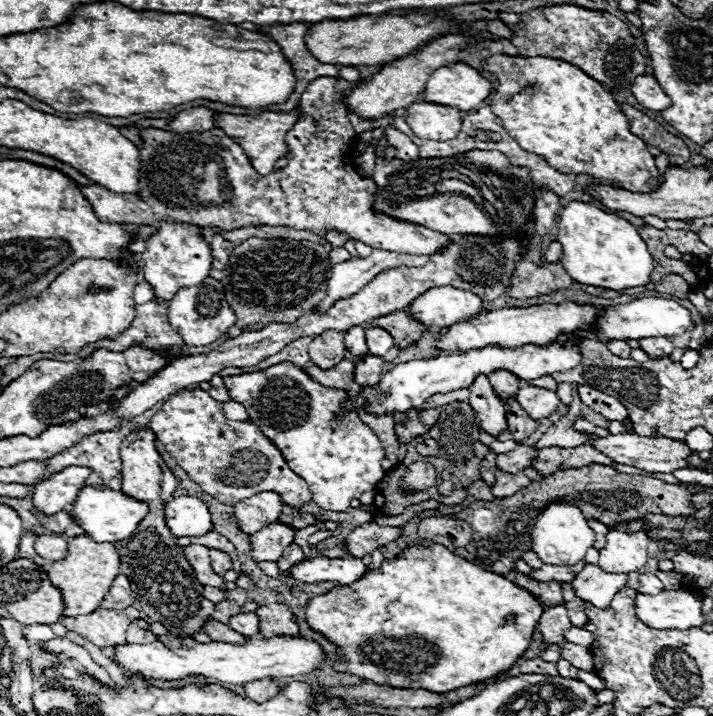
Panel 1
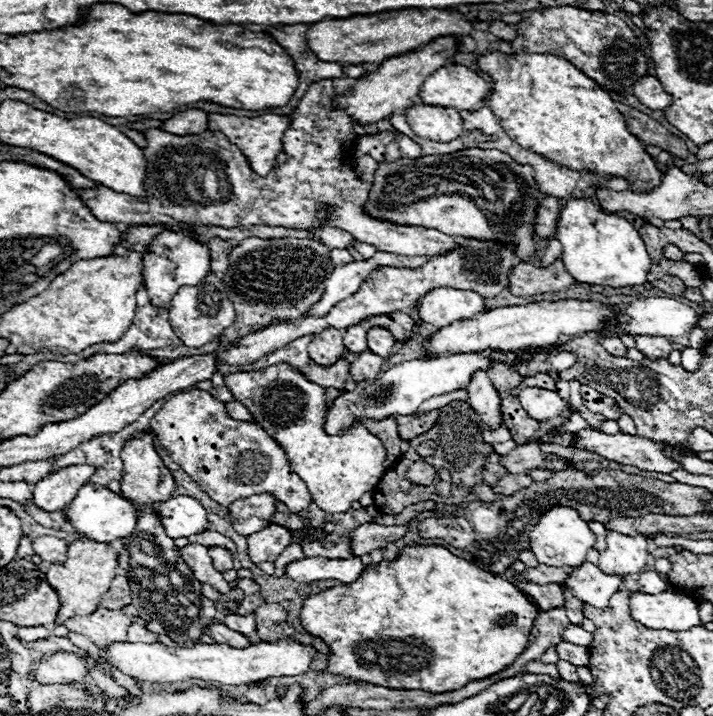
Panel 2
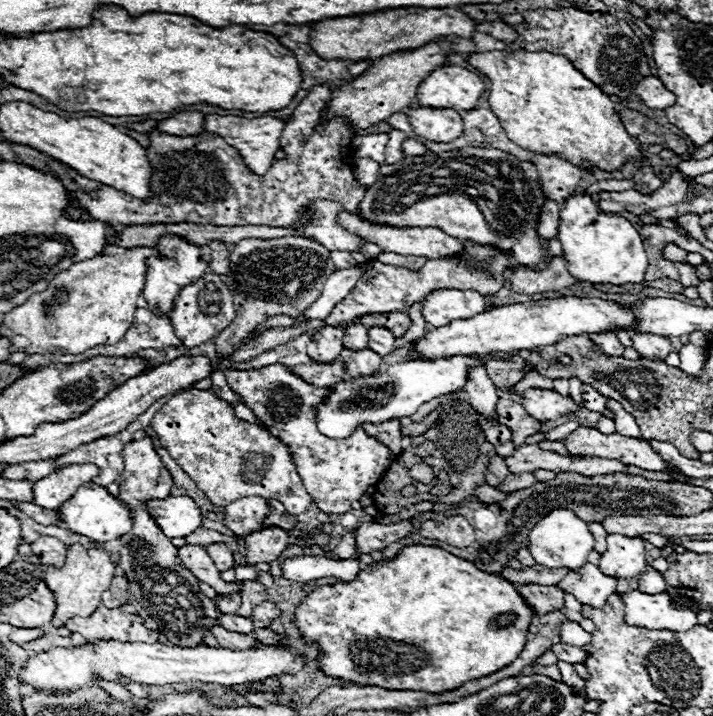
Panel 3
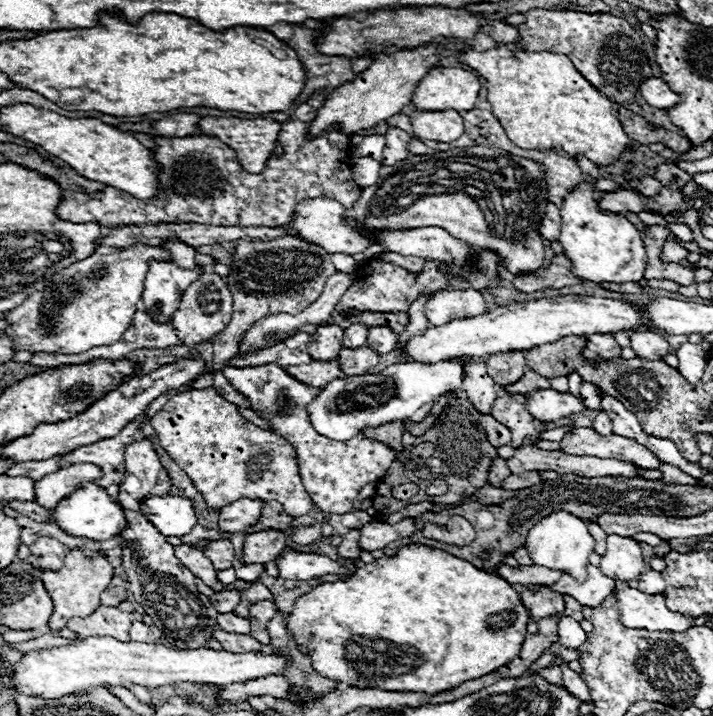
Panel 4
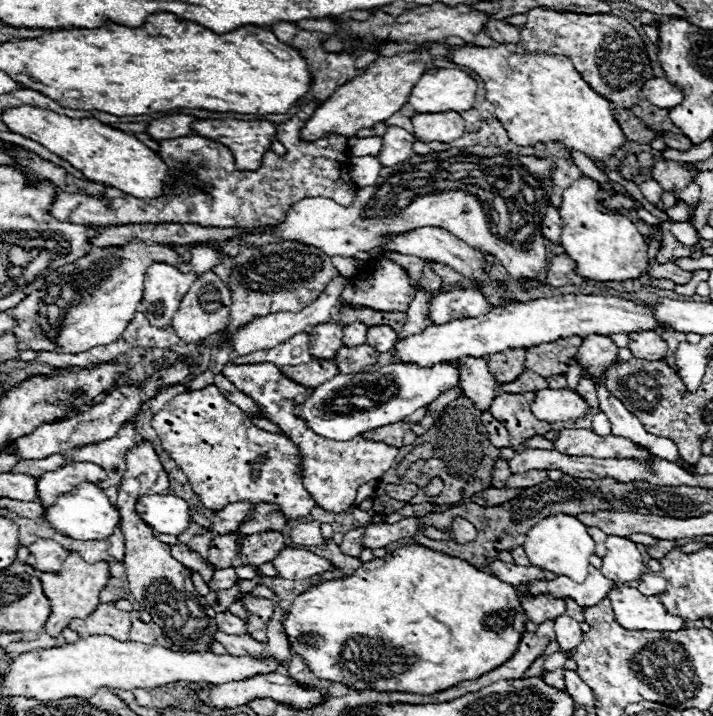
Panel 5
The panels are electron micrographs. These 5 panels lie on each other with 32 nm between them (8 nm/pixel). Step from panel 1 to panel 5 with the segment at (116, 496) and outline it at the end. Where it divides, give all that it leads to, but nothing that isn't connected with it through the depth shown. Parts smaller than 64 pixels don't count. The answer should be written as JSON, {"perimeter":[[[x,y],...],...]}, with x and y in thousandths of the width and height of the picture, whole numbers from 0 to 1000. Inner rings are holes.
{"perimeter":[[[118,673],[115,679],[107,679],[98,684],[98,690],[79,696],[76,707],[62,709],[62,729],[67,729],[76,740],[95,751],[109,751],[109,754],[149,754],[163,732],[168,729],[168,718],[160,707],[154,707],[146,684],[135,676]]]}

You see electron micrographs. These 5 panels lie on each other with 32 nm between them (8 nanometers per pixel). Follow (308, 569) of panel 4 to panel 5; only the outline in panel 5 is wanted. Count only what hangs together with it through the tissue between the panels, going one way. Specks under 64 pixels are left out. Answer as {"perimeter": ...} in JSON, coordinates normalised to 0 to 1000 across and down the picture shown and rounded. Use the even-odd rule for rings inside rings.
{"perimeter":[[[398,763],[398,768],[387,774],[381,788],[393,802],[393,807],[401,810],[426,810],[466,793],[460,782],[443,777],[440,771],[426,765],[410,765],[410,763]]]}

